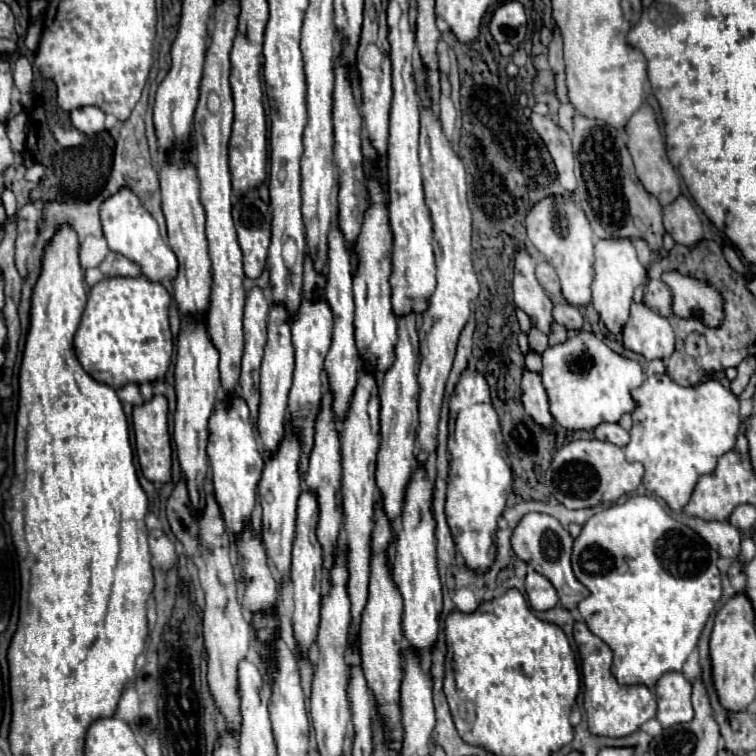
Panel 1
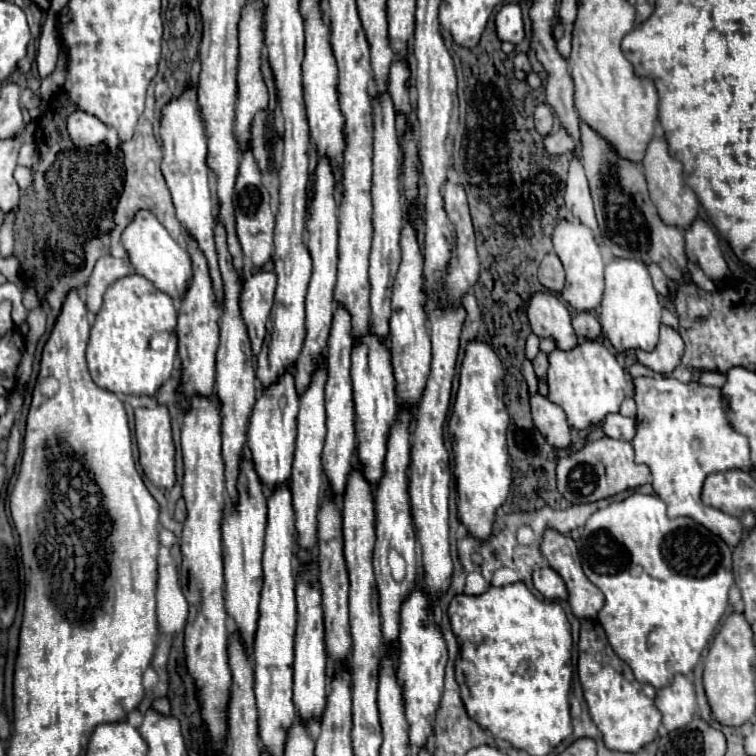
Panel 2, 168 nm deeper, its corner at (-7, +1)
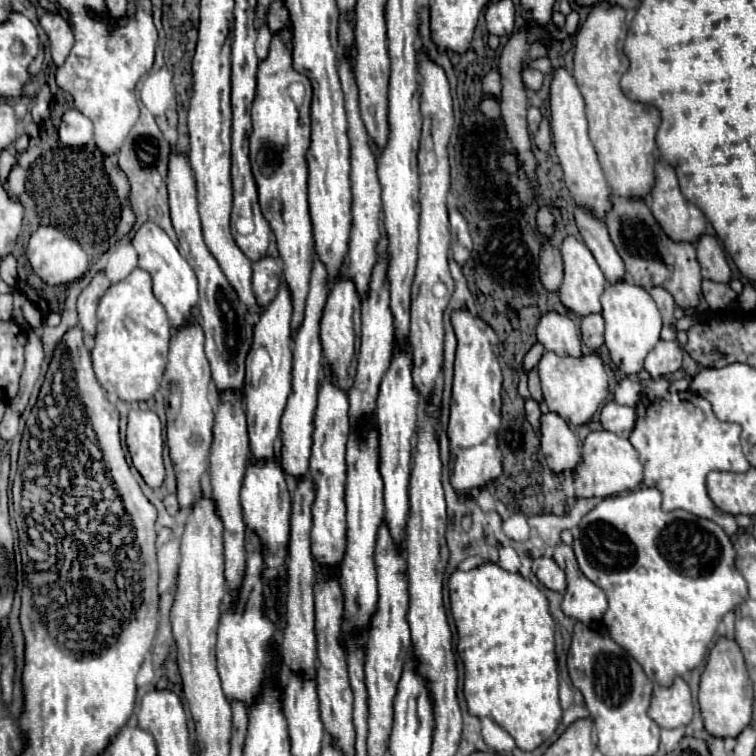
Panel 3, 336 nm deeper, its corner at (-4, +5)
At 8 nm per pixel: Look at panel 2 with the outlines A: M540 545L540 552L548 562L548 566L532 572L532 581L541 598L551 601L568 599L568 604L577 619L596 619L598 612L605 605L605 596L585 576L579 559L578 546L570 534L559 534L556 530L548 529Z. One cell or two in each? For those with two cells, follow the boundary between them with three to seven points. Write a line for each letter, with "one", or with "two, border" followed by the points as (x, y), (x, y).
A: two, border (548, 566), (564, 581), (568, 598)

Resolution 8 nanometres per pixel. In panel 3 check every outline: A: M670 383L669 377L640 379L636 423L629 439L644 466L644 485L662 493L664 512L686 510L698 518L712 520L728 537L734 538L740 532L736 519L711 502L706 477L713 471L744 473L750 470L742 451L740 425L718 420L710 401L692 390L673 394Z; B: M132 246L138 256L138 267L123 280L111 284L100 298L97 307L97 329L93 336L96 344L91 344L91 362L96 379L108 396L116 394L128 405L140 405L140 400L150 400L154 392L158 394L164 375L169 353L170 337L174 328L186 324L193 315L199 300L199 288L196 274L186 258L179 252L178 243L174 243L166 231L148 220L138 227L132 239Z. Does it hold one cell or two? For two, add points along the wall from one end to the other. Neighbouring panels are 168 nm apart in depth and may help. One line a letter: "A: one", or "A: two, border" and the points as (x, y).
A: one
B: two, border (138, 267), (142, 267), (149, 274), (153, 295), (165, 310), (169, 322), (174, 327)

